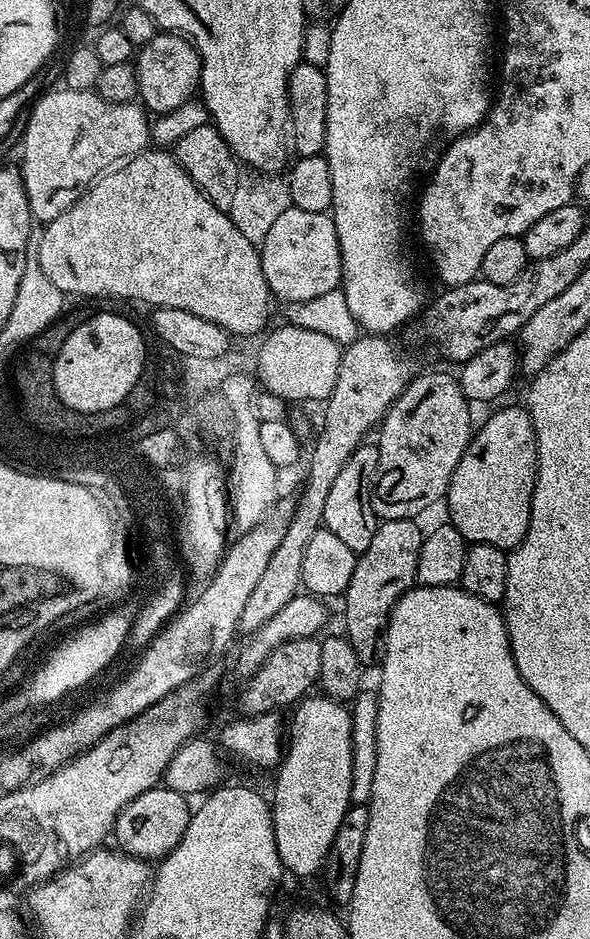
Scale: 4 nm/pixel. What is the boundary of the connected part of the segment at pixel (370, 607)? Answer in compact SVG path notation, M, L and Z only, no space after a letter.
M381 519L374 530L374 538L370 538L370 546L356 557L354 578L350 578L350 586L344 591L344 628L350 646L354 646L354 654L358 654L361 665L379 665L384 659L384 638L388 631L388 619L394 606L404 596L409 588L416 584L418 570L418 554L424 541L414 520L385 520Z

